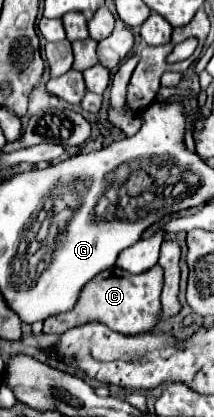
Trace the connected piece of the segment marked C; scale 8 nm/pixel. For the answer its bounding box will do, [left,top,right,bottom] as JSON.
[44,264,162,334]

